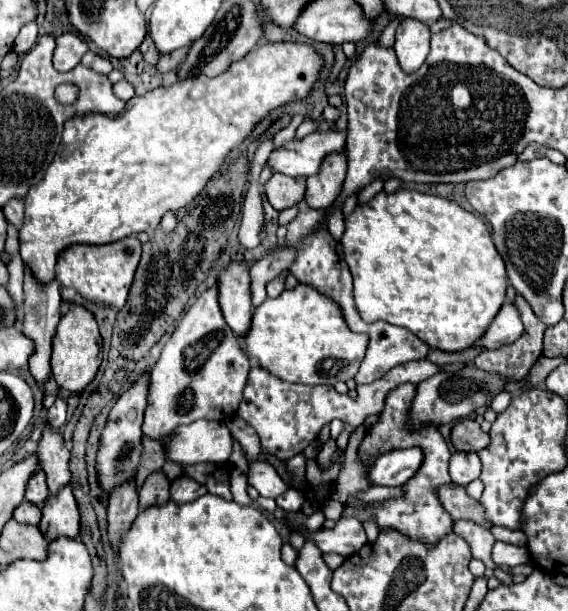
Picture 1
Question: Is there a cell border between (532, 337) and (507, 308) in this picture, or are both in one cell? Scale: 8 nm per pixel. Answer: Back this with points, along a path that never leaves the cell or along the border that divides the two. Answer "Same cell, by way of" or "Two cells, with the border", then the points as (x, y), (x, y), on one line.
Two cells, with the border (485, 350), (494, 350), (504, 345), (510, 345), (517, 338), (520, 338), (524, 332), (524, 322), (521, 320), (520, 312), (513, 302)

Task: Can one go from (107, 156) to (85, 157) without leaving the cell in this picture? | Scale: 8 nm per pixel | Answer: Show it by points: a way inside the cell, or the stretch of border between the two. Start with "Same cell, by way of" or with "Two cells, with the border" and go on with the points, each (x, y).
Same cell, by way of (96, 157)

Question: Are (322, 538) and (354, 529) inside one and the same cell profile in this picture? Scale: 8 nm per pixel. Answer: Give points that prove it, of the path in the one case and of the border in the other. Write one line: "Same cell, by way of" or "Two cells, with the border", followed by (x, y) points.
Same cell, by way of (339, 539)

